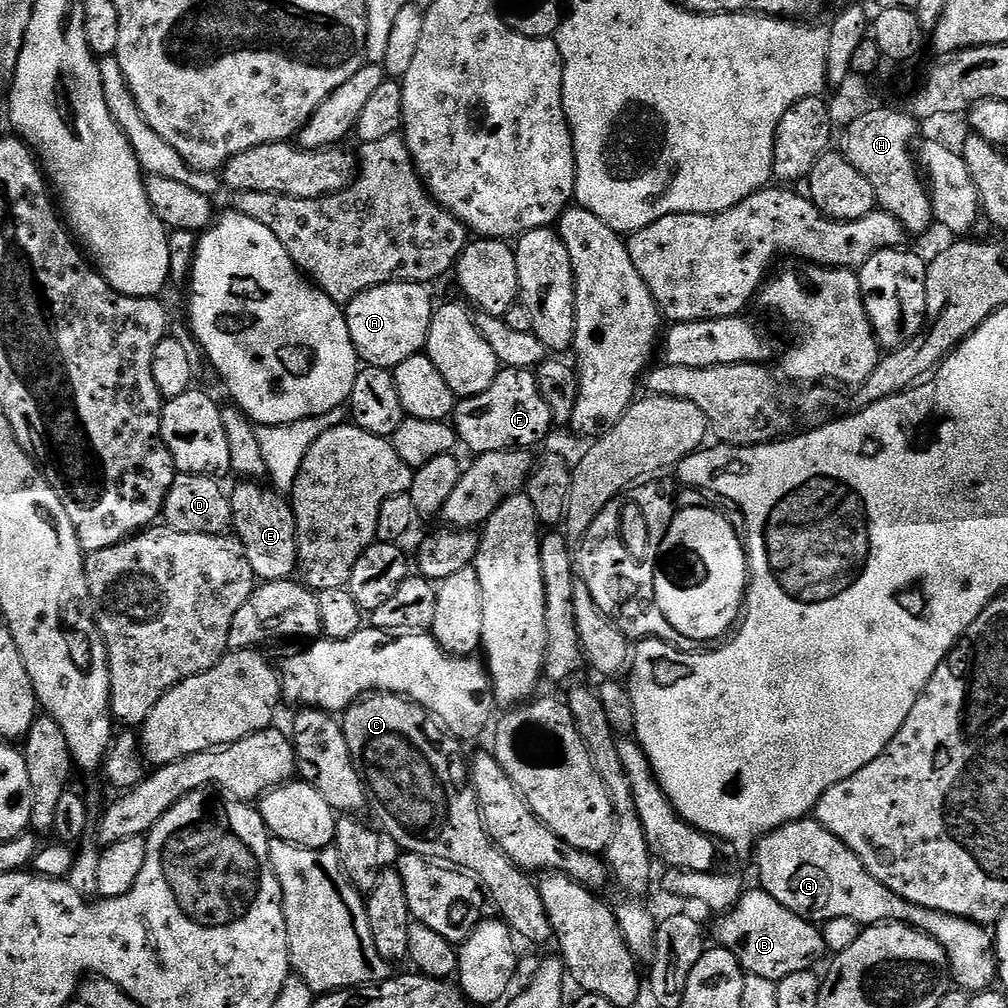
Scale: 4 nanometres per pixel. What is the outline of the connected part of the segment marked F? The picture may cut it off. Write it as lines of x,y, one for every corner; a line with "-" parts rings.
501,367
490,390
482,390
477,396
463,397
456,405
454,427
461,445
472,451
507,452
509,450
532,450
554,429
552,411
542,398
542,390
536,374
530,368

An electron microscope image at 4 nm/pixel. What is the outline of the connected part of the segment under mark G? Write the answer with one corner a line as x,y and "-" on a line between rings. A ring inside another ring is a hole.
816,819
790,822
769,832
755,848
759,887
782,902
782,906
795,916
817,926
830,918
854,918
854,922
862,926
889,922
909,924
911,928
935,938
942,950
946,950
955,987
975,994
987,992
997,983
994,936
985,925
906,902
906,898
882,886
882,882
862,866
858,854
854,854
846,842
834,838
834,834
830,834
830,830
823,828

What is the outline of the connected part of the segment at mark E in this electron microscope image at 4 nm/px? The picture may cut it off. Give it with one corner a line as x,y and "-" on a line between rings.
240,482
237,485
230,492
231,531
242,542
242,546
246,546
246,558
250,558
250,567
257,581
289,579
298,568
296,515
291,503
279,491
271,487
263,488
263,483

